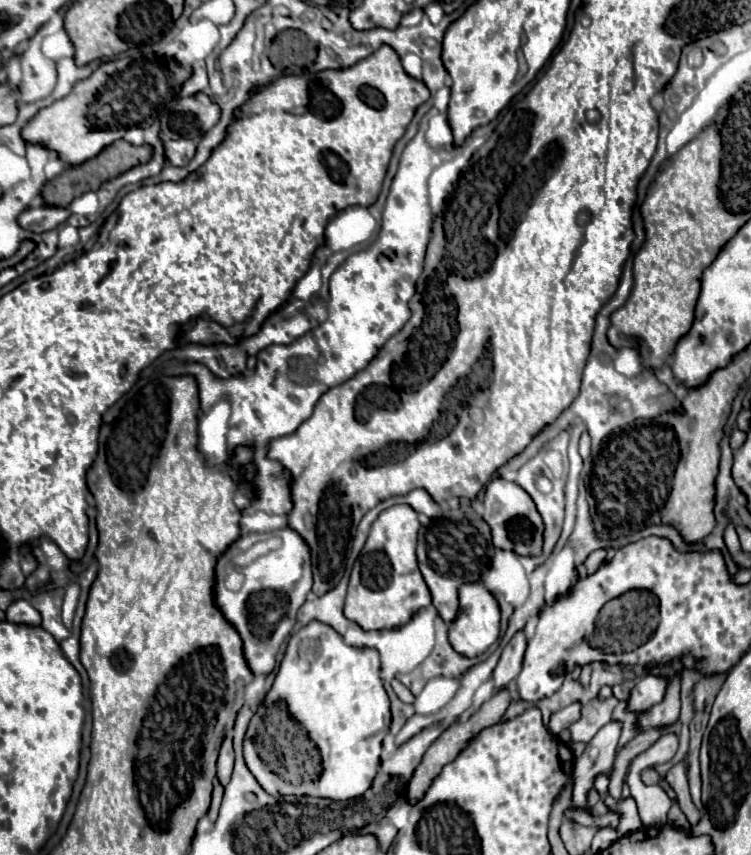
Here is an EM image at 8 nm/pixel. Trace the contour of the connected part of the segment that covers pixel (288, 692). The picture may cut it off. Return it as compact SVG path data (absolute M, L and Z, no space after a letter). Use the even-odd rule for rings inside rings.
M312 620L302 630L298 630L286 648L286 656L278 668L278 674L274 678L274 684L265 697L264 705L271 706L278 702L284 702L290 708L290 714L294 720L302 722L304 730L310 734L310 738L316 742L318 750L322 752L322 776L314 784L292 785L281 776L267 769L262 759L256 752L256 743L253 736L244 738L244 760L248 770L254 774L258 784L275 797L286 795L318 796L318 798L330 798L330 800L350 800L362 796L380 766L380 748L382 740L390 728L390 700L384 690L384 684L380 680L380 660L378 652L374 648L354 648L344 644L342 636L334 632L328 624L322 624L318 620Z

